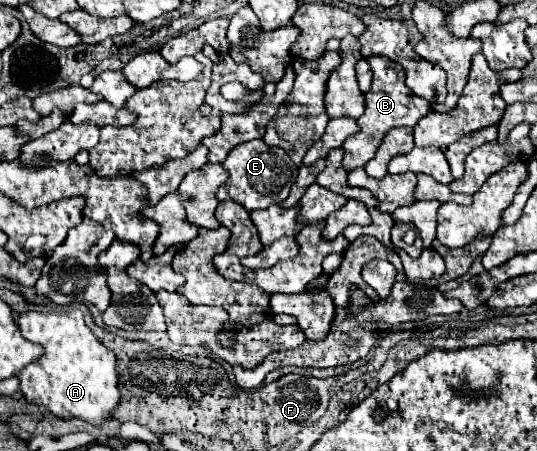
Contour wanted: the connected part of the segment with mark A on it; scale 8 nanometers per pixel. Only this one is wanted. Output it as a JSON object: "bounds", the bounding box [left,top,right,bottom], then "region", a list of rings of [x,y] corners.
{"bounds":[17,306,119,426],"region":[[[68,306],[65,314],[41,314],[25,312],[17,324],[29,342],[37,342],[45,348],[45,354],[25,366],[17,378],[21,380],[21,392],[33,404],[49,408],[57,418],[81,418],[93,426],[105,422],[105,414],[111,414],[119,404],[119,376],[115,370],[115,352],[105,348],[93,332],[85,326],[83,312],[79,307]]]}

